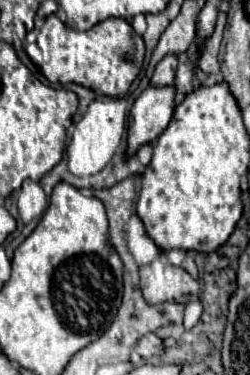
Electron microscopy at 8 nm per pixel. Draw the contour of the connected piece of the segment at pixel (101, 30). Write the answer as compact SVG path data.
M48 16L38 32L29 31L25 51L52 84L78 84L104 96L120 98L128 92L144 62L144 40L124 18L108 18L86 32L70 30L58 16Z

